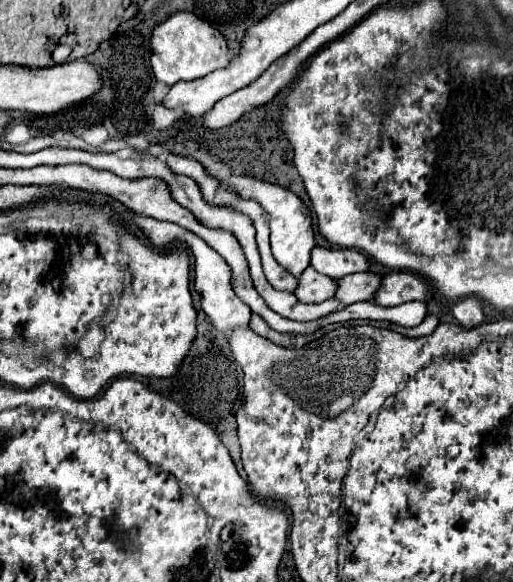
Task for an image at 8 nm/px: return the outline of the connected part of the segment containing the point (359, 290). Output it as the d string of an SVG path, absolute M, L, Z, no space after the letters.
M357 272L357 274L349 274L337 280L337 290L335 290L335 298L343 304L355 304L361 300L371 300L373 294L377 292L377 284L381 284L381 276L373 274L373 272Z

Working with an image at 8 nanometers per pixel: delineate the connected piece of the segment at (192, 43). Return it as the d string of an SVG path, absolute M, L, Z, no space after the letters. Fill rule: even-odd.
M175 12L171 14L165 22L157 24L153 30L151 30L151 70L155 74L155 78L159 82L165 82L168 86L173 86L177 82L191 81L201 76L207 76L209 72L221 68L221 66L227 66L229 64L229 48L227 48L227 42L223 38L223 34L213 28L209 22L201 20L199 16L195 16L193 12Z

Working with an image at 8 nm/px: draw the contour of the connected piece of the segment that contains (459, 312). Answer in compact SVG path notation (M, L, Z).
M473 296L459 300L453 306L453 316L459 320L459 324L463 328L475 328L475 326L479 326L485 320L481 302L477 298L473 298Z

